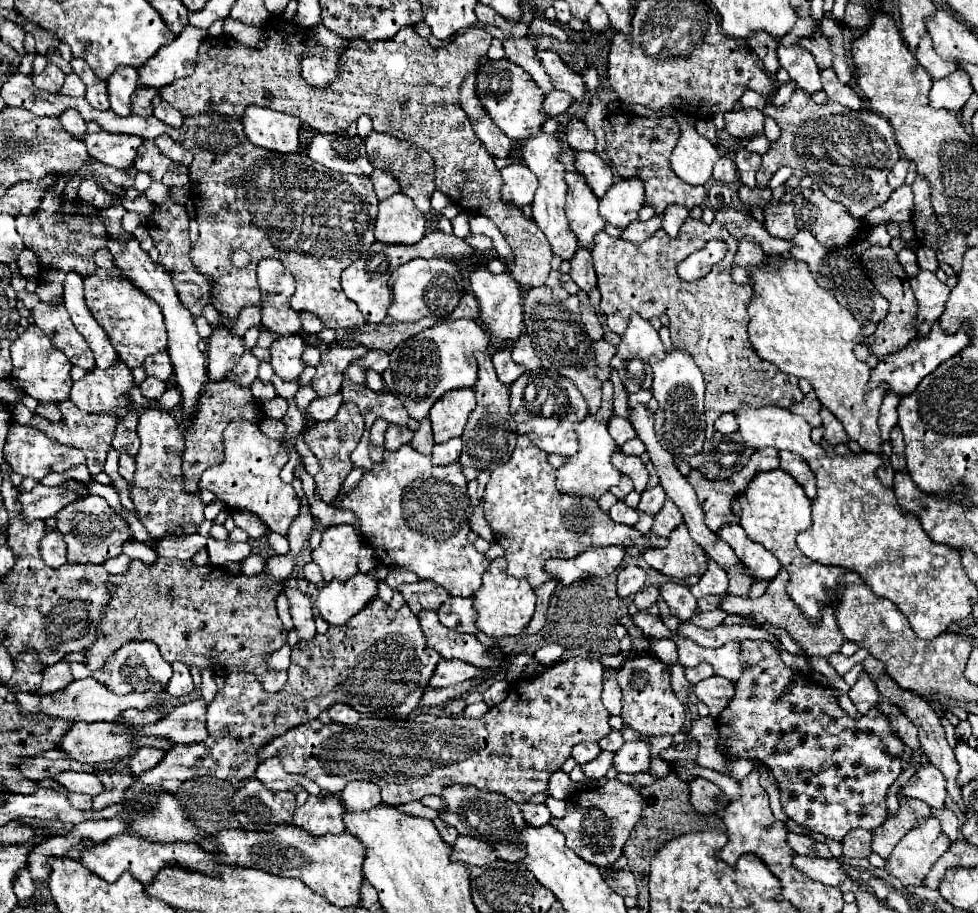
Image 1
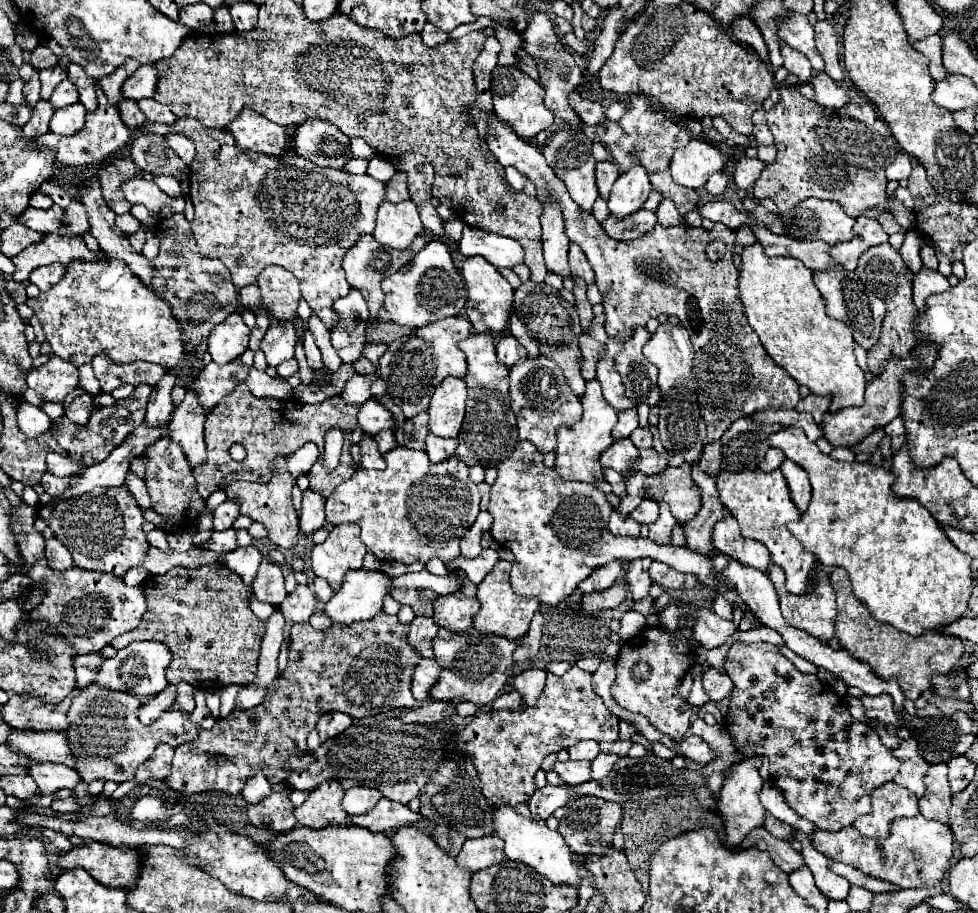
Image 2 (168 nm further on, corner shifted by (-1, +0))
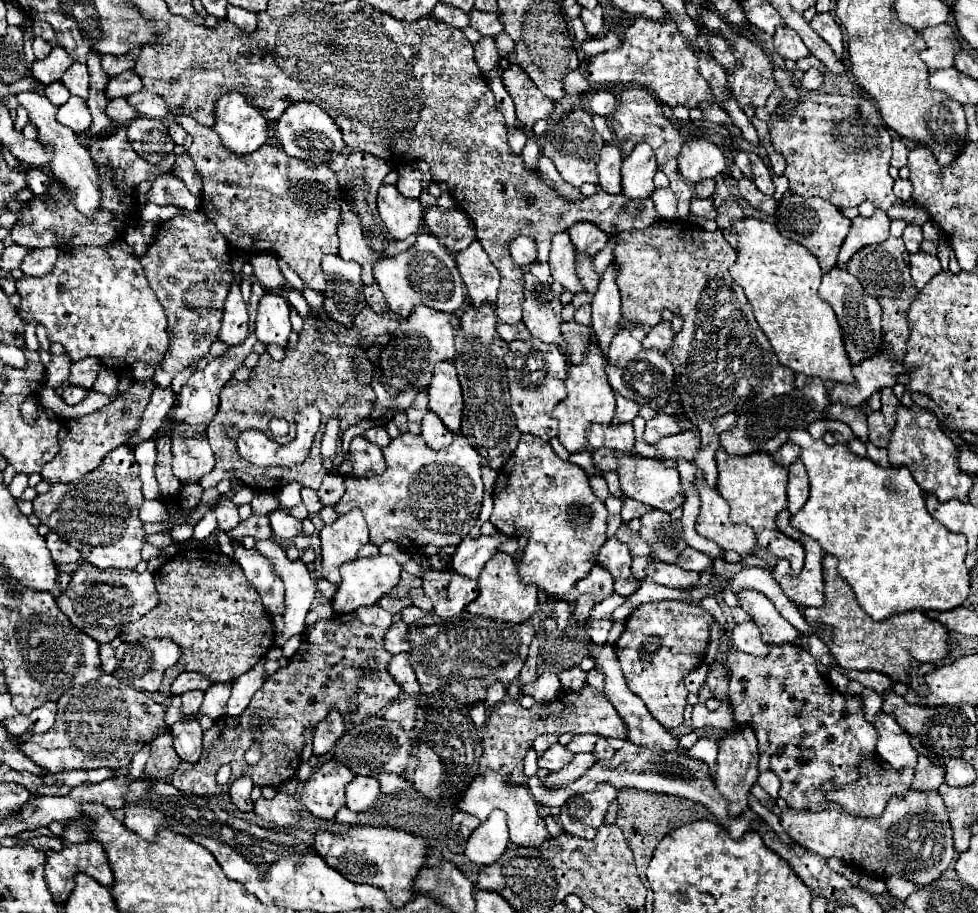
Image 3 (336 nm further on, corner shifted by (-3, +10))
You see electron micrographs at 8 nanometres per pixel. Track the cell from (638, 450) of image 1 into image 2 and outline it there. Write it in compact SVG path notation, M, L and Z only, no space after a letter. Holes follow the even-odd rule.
M638 428L634 430L634 434L630 434L630 440L632 444L642 450L642 448L652 448L652 434L648 428Z

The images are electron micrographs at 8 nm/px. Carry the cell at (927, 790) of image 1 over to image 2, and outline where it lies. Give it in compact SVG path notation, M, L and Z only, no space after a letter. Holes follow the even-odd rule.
M914 738L904 740L896 750L894 750L896 758L902 758L902 766L898 770L898 774L894 776L894 782L898 786L904 786L908 790L912 790L918 798L922 798L926 794L926 782L924 776L930 770L930 764L918 754L918 744Z

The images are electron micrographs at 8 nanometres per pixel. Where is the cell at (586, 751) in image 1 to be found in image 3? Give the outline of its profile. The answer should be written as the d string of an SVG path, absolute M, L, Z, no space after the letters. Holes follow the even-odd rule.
M578 734L570 740L570 744L566 746L572 754L578 754L578 752L592 752L594 746L596 746L596 740L598 736L596 734Z

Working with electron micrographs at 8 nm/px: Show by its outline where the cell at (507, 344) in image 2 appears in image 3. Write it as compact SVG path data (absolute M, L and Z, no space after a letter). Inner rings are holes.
M498 322L496 324L496 330L498 330L500 338L506 340L506 342L530 338L530 332L524 328L524 324L504 324L504 322Z

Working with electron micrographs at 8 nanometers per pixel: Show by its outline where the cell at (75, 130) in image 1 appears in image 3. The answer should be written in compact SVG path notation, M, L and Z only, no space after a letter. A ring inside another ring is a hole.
M70 96L70 100L58 108L56 120L68 128L72 128L76 134L82 134L90 128L92 116L88 112L88 106L78 96Z

